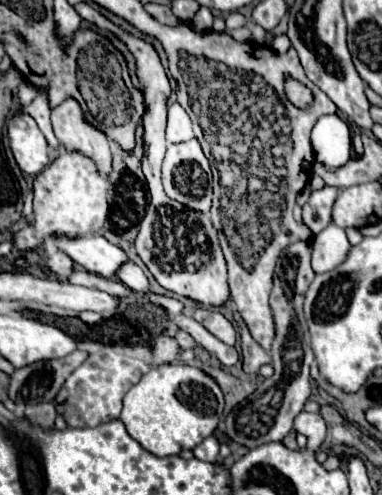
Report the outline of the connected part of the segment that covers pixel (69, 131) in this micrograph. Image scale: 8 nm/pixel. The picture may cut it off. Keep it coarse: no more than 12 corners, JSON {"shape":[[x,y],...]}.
{"shape":[[74,99],[52,111],[66,151],[90,157],[110,175],[108,137],[84,121]]}

